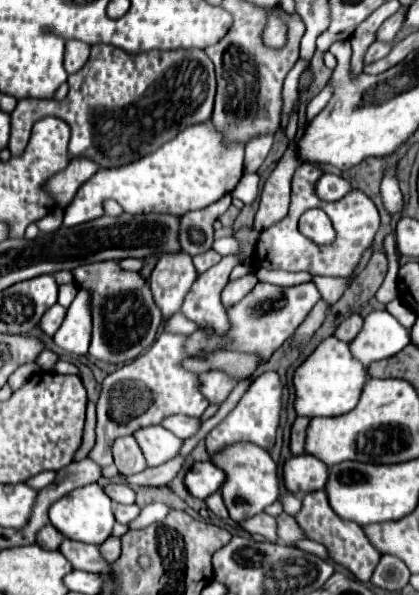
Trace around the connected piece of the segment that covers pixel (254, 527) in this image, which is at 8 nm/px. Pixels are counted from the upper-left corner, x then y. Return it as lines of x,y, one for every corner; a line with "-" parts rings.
258,513
256,517
244,521
242,527
248,533
260,533
260,535
264,535
270,543
276,543
278,541
278,533
276,533
278,523
276,523
276,517
268,515
268,513

